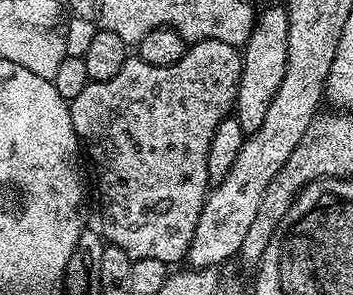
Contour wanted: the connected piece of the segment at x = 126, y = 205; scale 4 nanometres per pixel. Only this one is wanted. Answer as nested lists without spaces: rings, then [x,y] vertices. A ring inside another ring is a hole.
[[[200,39],[192,42],[187,51],[173,65],[154,67],[137,57],[129,57],[125,65],[117,72],[117,77],[109,77],[109,81],[87,83],[81,94],[70,100],[71,120],[73,129],[77,133],[82,150],[91,158],[95,166],[95,175],[99,178],[99,219],[103,222],[101,234],[112,247],[125,249],[132,261],[136,259],[152,259],[168,265],[182,264],[187,258],[187,250],[193,241],[193,229],[197,229],[197,217],[201,217],[203,203],[207,200],[209,184],[207,181],[207,158],[209,157],[209,141],[213,141],[213,129],[221,125],[221,121],[232,114],[237,97],[237,89],[243,72],[243,57],[240,48],[225,45],[225,41]]]

